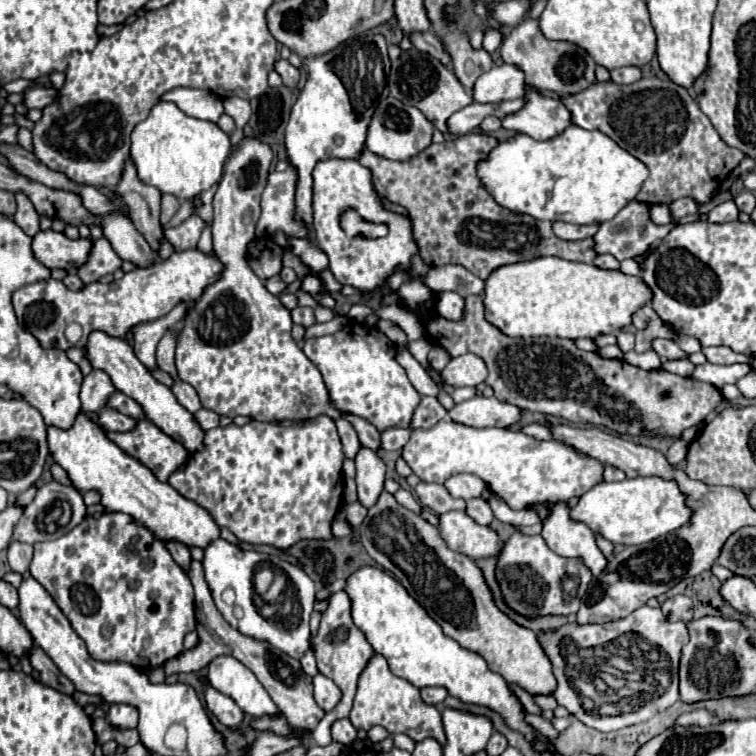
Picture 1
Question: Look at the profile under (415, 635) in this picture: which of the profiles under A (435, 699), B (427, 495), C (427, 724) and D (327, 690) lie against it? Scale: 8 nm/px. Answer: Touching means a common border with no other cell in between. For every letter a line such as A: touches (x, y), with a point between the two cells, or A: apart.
A: touches (436, 686)
B: apart
C: touches (394, 673)
D: apart

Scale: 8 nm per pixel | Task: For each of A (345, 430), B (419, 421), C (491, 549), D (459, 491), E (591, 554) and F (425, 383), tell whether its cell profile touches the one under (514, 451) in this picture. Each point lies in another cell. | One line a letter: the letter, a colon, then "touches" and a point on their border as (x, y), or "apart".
A: apart
B: touches (429, 427)
C: apart
D: touches (474, 475)
E: touches (557, 501)
F: apart

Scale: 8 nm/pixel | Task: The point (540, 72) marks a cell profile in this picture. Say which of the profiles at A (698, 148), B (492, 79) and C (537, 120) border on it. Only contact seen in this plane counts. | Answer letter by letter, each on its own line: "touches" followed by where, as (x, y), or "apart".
A: touches (577, 92)
B: touches (520, 69)
C: touches (544, 91)

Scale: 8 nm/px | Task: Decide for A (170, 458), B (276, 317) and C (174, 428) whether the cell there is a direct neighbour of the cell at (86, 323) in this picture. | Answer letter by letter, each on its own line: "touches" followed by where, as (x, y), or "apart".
A: apart
B: touches (218, 276)
C: touches (104, 333)

